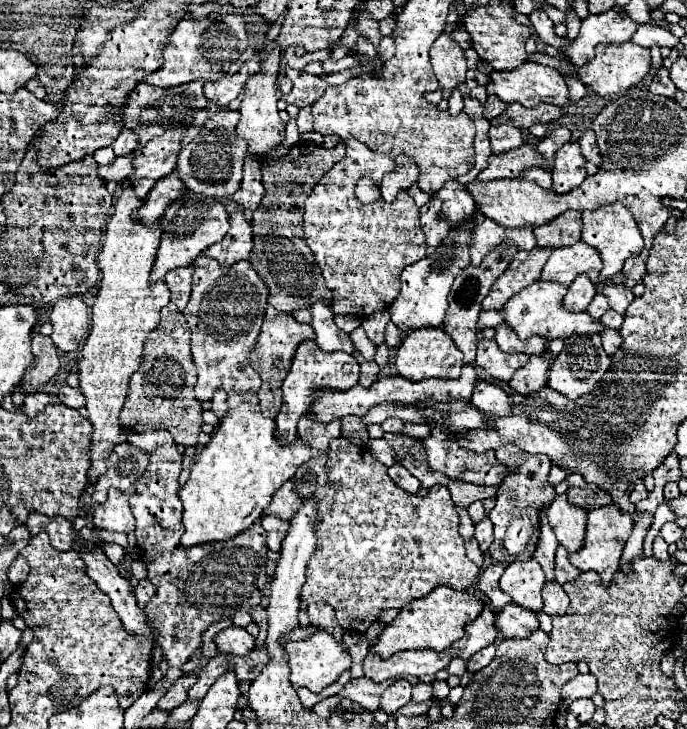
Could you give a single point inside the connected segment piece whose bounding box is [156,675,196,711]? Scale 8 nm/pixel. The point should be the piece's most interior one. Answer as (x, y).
(176, 696)

